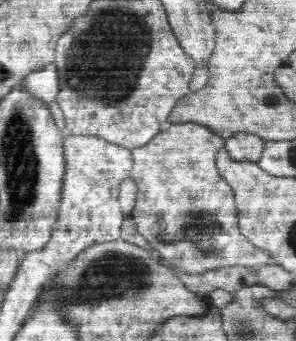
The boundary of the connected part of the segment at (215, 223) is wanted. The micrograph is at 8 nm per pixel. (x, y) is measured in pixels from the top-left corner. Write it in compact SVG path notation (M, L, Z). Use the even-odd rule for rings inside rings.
M196 123L171 124L167 130L160 131L156 134L156 137L151 142L132 149L134 168L131 170L130 179L136 183L138 198L136 198L136 204L131 220L133 223L136 222L136 230L138 230L138 232L140 232L140 234L144 236L144 238L146 238L152 246L154 246L159 256L165 258L168 262L173 262L176 266L181 266L188 272L193 272L194 274L231 266L248 268L250 266L260 266L260 264L274 264L272 259L268 257L268 253L264 253L264 251L256 249L256 247L254 247L252 243L248 242L248 239L239 231L237 226L237 204L235 203L233 188L231 187L231 184L228 184L227 180L222 178L219 167L217 166L217 158L220 156L220 152L224 150L224 139L216 136L216 134L212 133L208 127ZM170 246L184 246L186 250L192 250L190 254L192 254L196 260L168 260L168 258L186 258L186 256L168 256L168 248L170 248Z

